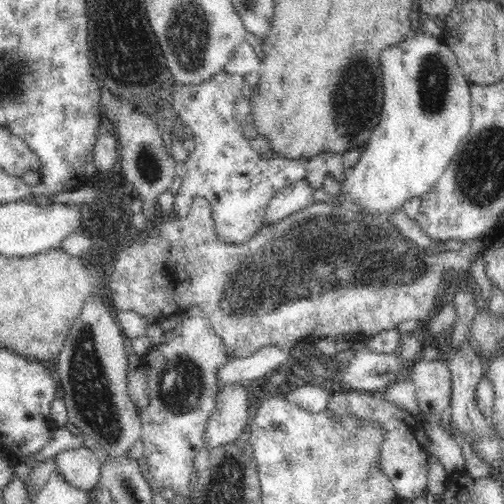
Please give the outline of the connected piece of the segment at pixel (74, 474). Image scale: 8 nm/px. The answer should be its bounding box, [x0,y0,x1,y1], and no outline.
[53,447,101,493]

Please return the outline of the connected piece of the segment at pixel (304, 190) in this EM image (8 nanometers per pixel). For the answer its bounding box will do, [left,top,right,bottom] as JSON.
[264,180,314,224]

